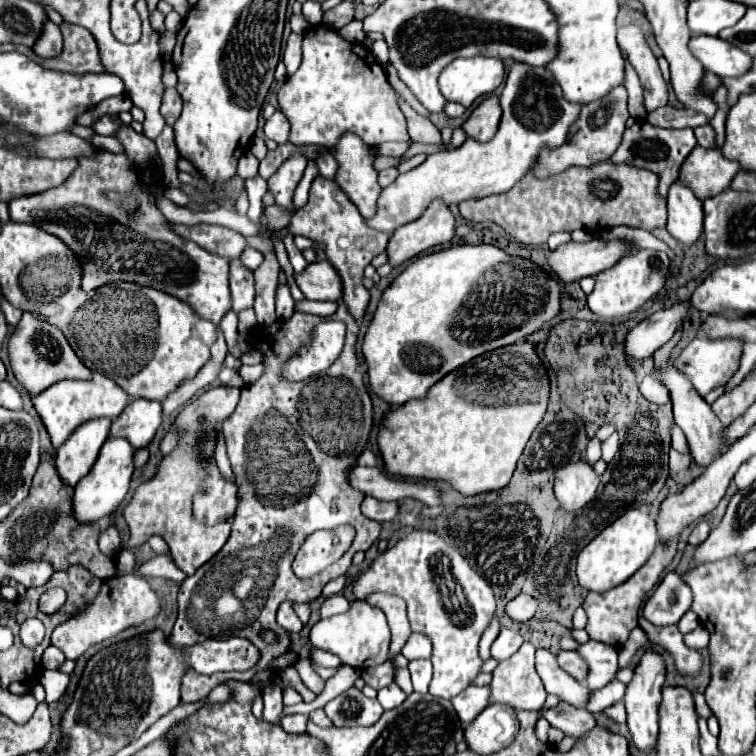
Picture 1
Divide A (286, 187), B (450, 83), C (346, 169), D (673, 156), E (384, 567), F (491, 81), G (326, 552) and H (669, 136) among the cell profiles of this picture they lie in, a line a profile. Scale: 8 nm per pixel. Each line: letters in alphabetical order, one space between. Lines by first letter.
A
B F
C
D H
E
G

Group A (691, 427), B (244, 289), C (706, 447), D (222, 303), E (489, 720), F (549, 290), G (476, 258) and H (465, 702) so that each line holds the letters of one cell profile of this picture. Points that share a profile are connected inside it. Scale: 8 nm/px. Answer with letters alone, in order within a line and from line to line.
A C
B
D
E
F G
H

